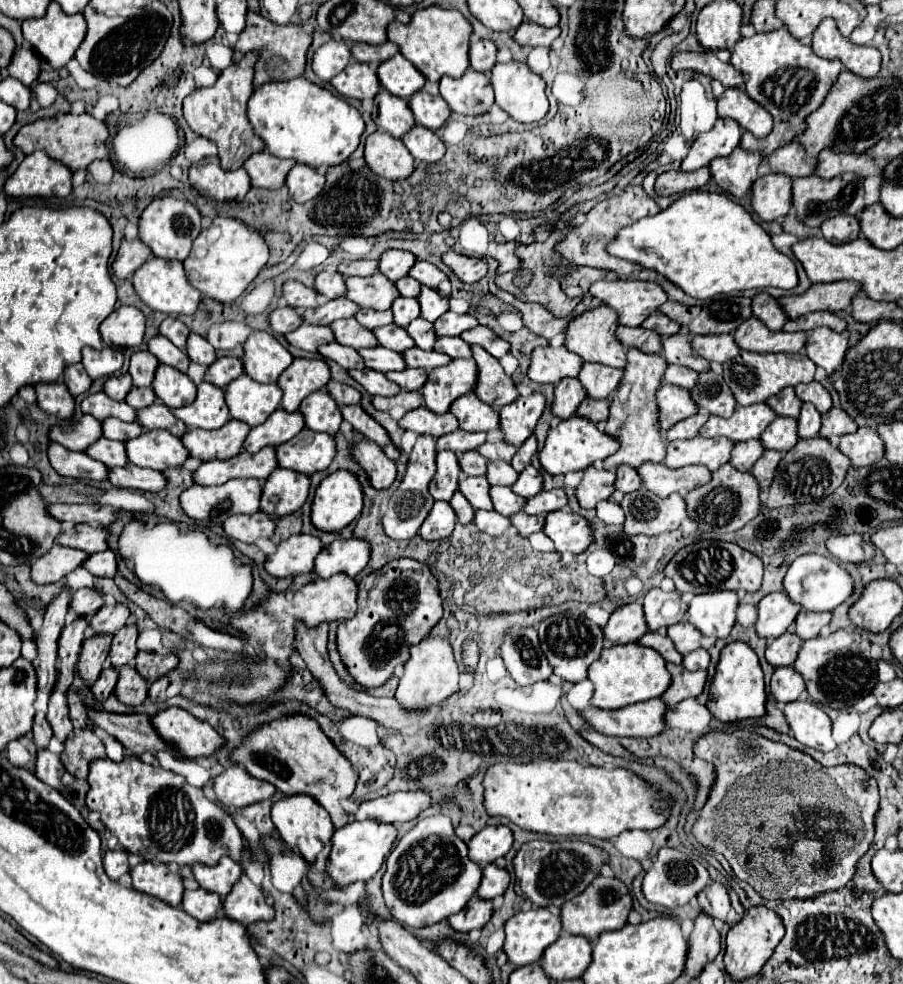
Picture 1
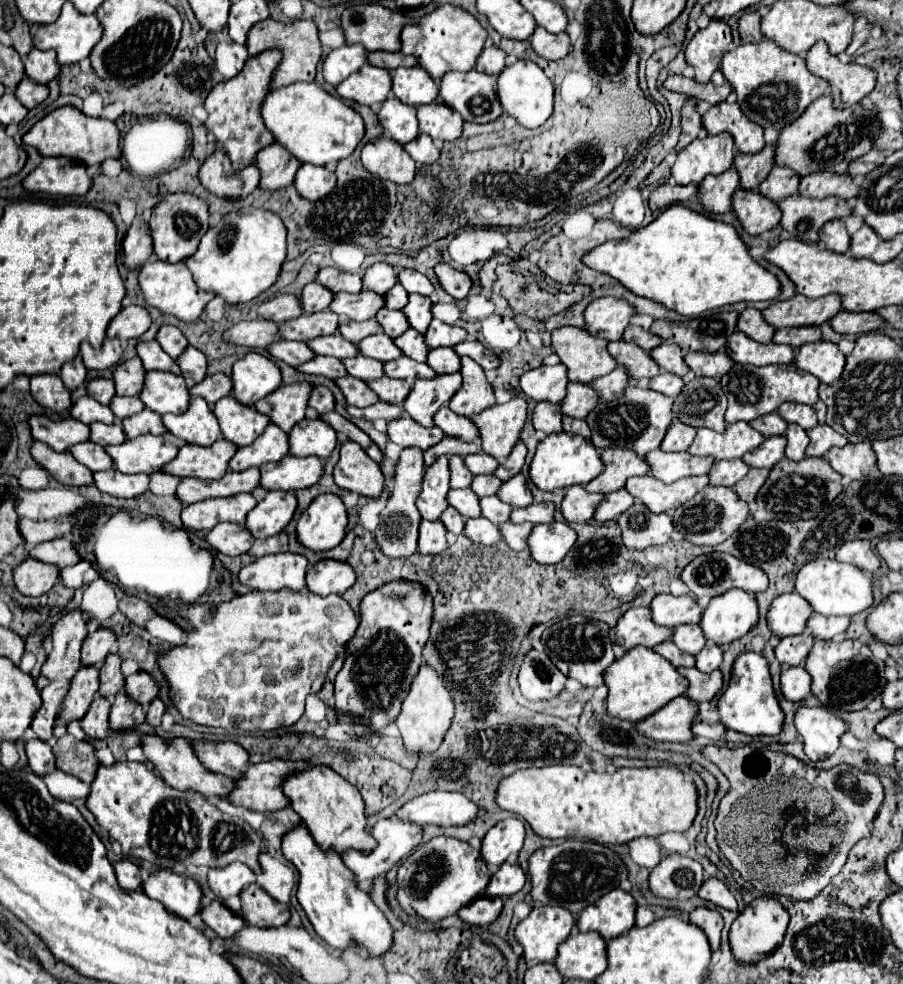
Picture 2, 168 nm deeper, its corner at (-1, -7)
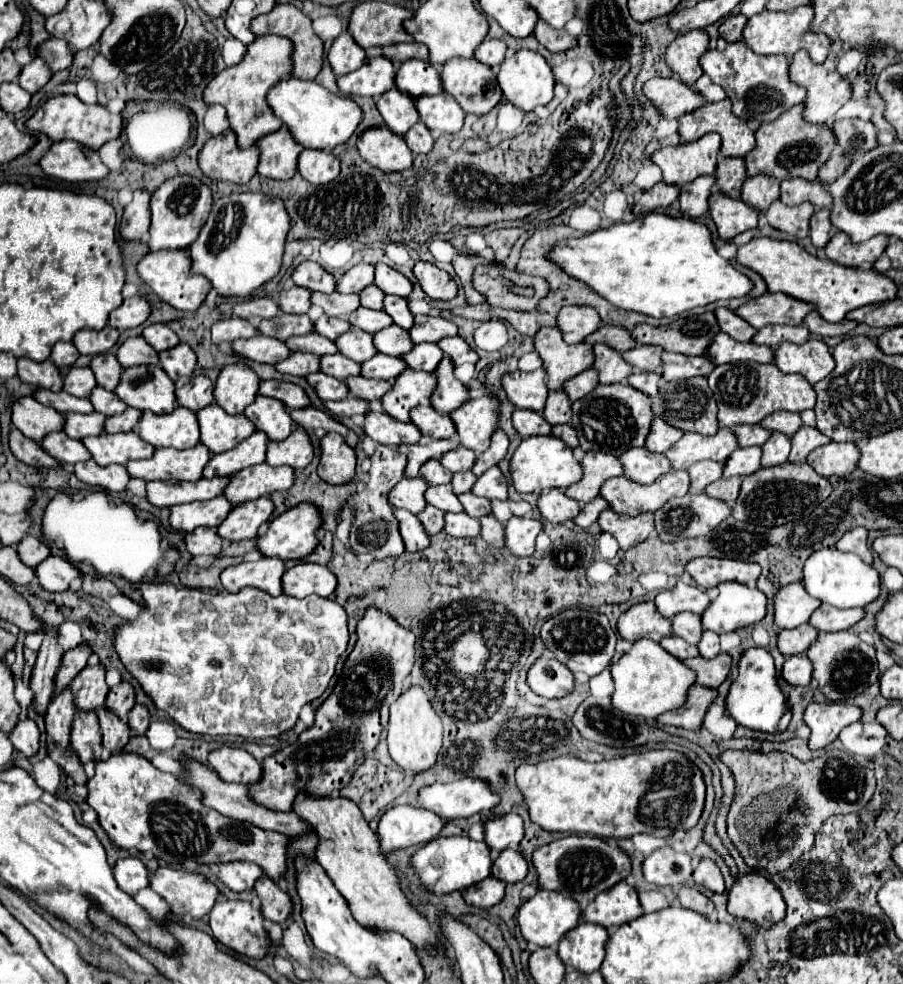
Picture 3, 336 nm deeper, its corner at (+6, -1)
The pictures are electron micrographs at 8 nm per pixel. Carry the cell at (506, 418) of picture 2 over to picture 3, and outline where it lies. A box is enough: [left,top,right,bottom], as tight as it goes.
[451,396,501,454]

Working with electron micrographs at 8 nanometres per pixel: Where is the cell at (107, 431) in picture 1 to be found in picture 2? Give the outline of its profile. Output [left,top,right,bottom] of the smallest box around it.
[90,422,126,446]

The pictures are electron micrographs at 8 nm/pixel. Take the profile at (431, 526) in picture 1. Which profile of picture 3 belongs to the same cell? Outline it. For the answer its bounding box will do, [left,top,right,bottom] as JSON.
[397,508,431,552]

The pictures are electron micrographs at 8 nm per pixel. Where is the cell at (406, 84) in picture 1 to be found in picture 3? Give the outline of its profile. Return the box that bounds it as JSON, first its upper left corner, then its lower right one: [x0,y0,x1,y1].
[395,60,441,98]

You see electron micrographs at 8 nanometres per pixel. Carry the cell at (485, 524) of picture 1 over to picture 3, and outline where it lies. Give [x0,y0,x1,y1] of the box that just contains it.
[445,512,481,538]

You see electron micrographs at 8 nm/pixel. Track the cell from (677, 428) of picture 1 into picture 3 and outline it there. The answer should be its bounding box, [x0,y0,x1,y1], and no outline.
[645,418,683,454]

